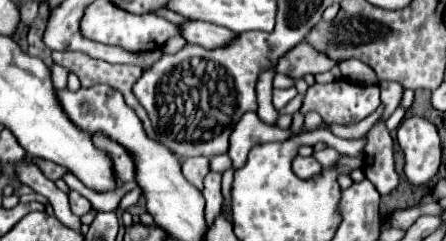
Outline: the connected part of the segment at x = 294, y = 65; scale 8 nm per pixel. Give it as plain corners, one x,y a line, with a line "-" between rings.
303,41
301,45
297,45
297,49
291,49
289,53
285,53
285,57
281,57
281,61
277,63
277,73
283,73
297,81
303,79
307,73
325,73
333,65
335,61
329,61
329,57
317,53
309,43

